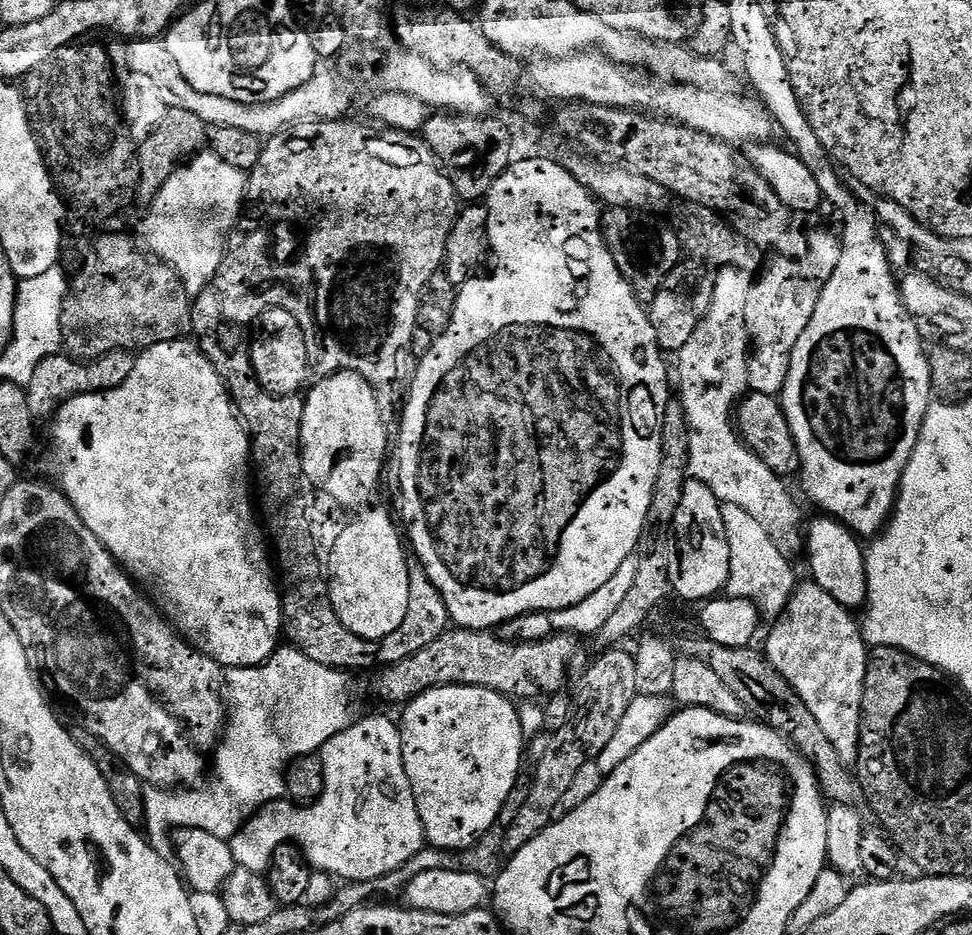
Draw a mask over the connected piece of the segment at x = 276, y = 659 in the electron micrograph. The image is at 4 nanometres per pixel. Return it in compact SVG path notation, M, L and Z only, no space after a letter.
M291 646L277 647L267 662L253 668L227 669L226 727L220 737L220 743L214 749L216 773L213 776L211 773L203 786L181 786L175 790L145 787L146 814L143 827L148 828L146 839L149 846L158 854L162 854L162 858L172 860L172 835L178 828L206 830L206 834L214 834L218 838L231 841L238 829L243 828L255 812L267 804L273 804L275 800L285 799L284 773L287 772L288 765L298 756L319 753L326 741L334 738L334 734L346 730L354 723L348 676L347 671L322 666L322 662L314 662L314 658Z

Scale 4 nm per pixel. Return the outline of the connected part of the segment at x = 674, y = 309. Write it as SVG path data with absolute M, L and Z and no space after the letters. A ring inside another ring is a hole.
M684 258L678 266L674 266L674 270L670 270L666 282L662 282L658 294L647 309L648 320L654 326L654 338L658 342L661 353L680 353L682 346L690 342L694 330L698 330L698 322L706 318L713 298L714 276L701 261Z

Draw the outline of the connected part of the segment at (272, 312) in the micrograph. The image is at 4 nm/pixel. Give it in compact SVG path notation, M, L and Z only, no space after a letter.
M270 308L261 313L259 328L261 331L257 336L255 333L250 346L252 365L259 384L272 396L297 395L305 387L304 382L311 373L309 351L306 350L305 335L298 320L284 308Z

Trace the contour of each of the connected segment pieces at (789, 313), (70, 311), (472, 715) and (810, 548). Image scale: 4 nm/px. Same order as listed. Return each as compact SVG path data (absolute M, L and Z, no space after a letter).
M820 228L817 232L809 231L808 248L799 258L789 258L777 255L763 265L758 279L750 290L750 298L746 298L746 326L750 341L750 355L748 358L748 387L758 394L779 397L786 386L786 374L790 370L790 358L794 346L798 346L798 338L802 338L802 330L810 326L810 318L814 318L814 310L818 306L820 289L834 274L834 266L838 266L838 258L842 258L844 245L835 231L827 232Z
M114 234L103 240L87 271L75 274L71 281L62 306L62 348L73 360L97 360L111 352L136 354L145 348L153 348L155 344L181 339L189 327L192 304L180 276L165 260L159 260L135 239L132 241L124 235Z
M457 684L426 690L426 694L403 705L404 717L398 720L402 734L402 762L406 766L406 778L410 778L410 790L414 790L425 841L431 847L452 852L472 848L502 813L515 780L522 775L520 763L526 760L524 728L515 706L500 692Z
M821 515L819 519L812 525L809 523L806 528L806 561L812 571L811 579L843 608L863 609L868 602L868 561L865 549L856 533L839 520L826 515Z

